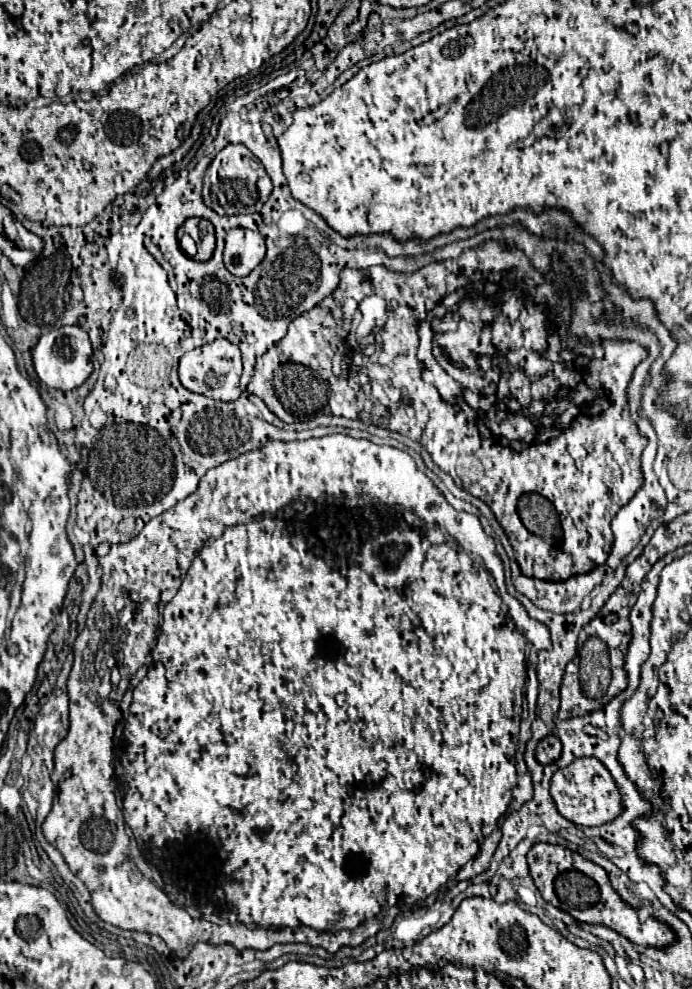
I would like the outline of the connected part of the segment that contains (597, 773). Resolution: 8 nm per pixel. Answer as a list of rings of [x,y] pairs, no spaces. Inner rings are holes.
[[[596,757],[574,759],[568,767],[558,769],[552,777],[550,795],[562,817],[576,825],[604,825],[622,813],[622,797],[610,771]]]

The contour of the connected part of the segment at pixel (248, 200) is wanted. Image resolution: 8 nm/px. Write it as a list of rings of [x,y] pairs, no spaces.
[[[226,145],[210,163],[208,173],[212,181],[212,193],[224,207],[226,215],[258,213],[272,193],[272,181],[264,165],[244,145]]]

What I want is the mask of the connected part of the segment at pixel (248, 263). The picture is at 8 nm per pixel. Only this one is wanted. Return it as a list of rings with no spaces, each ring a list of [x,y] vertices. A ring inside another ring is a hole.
[[[230,229],[224,247],[224,265],[236,277],[246,277],[254,267],[262,263],[266,255],[264,237],[250,229]]]

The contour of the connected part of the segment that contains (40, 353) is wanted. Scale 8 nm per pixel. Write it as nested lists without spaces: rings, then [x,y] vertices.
[[[78,325],[52,329],[40,337],[38,345],[32,351],[32,359],[34,359],[34,369],[42,383],[46,383],[52,389],[72,391],[80,387],[92,373],[92,345],[88,333]]]

